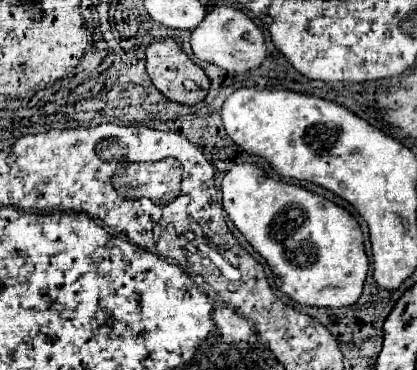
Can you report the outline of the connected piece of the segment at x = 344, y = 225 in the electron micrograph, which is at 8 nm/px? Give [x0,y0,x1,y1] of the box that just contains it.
[222,164,368,308]

